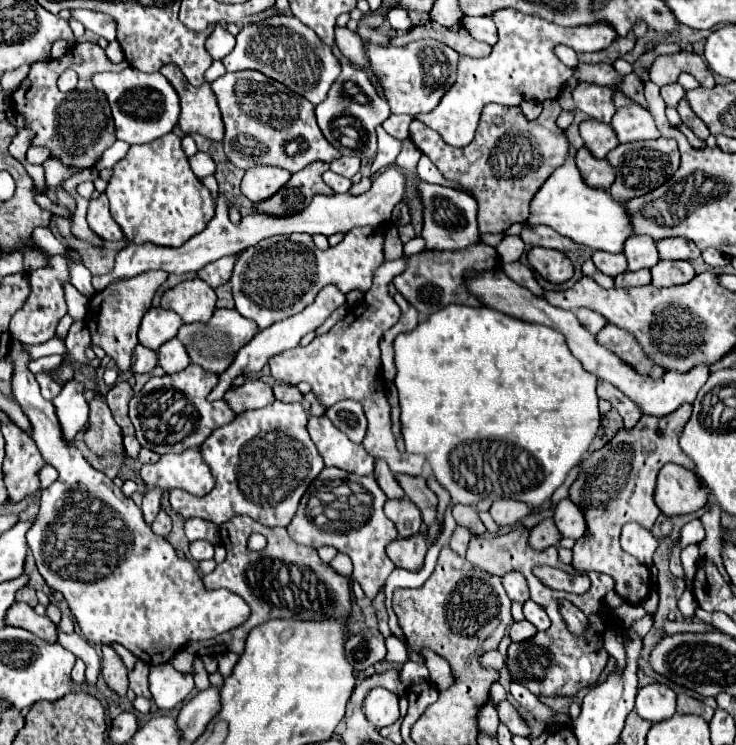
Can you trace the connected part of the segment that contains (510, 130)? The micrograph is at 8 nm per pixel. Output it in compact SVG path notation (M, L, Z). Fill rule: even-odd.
M488 103L480 115L480 125L474 141L468 147L448 147L440 133L418 120L409 127L410 139L430 157L444 179L458 183L478 199L478 227L482 233L506 231L512 223L528 219L528 203L542 183L566 161L570 143L564 129L556 125L560 103L544 103L544 111L536 121L528 121L520 107L504 107Z

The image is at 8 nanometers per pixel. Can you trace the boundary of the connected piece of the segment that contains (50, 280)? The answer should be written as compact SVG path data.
M68 249L66 255L50 255L48 267L40 267L36 271L28 273L30 295L24 301L24 307L20 311L16 311L10 321L10 333L14 339L34 345L34 343L44 343L56 335L58 321L68 313L62 285L70 283L70 263L82 263L82 257L74 249Z

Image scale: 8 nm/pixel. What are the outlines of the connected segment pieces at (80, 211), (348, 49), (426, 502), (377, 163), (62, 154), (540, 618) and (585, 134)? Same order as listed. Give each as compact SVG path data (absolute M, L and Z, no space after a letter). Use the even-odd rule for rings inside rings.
M76 199L76 205L78 205L78 207L76 207L76 213L74 213L74 217L72 217L72 233L74 233L76 237L80 237L80 239L86 239L86 241L94 243L94 245L100 245L100 239L90 231L88 223L86 223L88 201Z
M345 26L335 27L335 42L338 45L338 49L342 51L342 55L346 55L354 65L362 67L372 79L374 79L374 71L368 63L368 57L366 57L366 51L364 51L364 41L360 39L358 33L352 33L350 29L346 29Z
M396 475L396 481L400 483L400 487L404 489L406 497L418 505L418 509L422 511L422 519L426 525L434 525L436 521L436 505L438 499L436 495L430 491L430 487L426 485L426 477L418 475L418 477L410 477L410 475Z
M380 131L380 135L378 135L378 153L376 153L374 163L372 163L372 173L376 173L382 167L392 165L394 159L398 157L398 151L400 151L402 145L404 145L404 139L394 141L394 137Z
M78 43L76 47L68 49L68 53L60 59L34 63L30 67L30 73L24 77L20 87L12 93L12 109L18 111L18 115L24 115L26 129L34 131L34 137L30 141L32 147L46 147L54 159L62 161L62 165L70 169L90 169L98 163L102 153L116 141L114 135L114 119L110 115L110 105L106 101L106 95L98 89L94 89L90 75L98 71L122 71L128 63L112 63L104 49L96 43ZM74 69L80 75L78 89L70 93L62 93L56 85L58 77L66 71Z
M530 599L524 603L524 615L526 615L526 619L528 619L530 623L536 625L538 631L546 631L551 625L546 611L534 601L530 601Z
M596 119L580 123L580 137L584 139L584 145L596 159L604 159L618 145L614 129L608 123Z

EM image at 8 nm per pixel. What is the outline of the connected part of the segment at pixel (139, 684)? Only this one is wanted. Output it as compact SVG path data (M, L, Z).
M138 661L136 667L128 673L128 679L130 679L130 689L136 695L142 695L142 697L150 699L150 691L148 691L148 669L150 669L148 663Z

